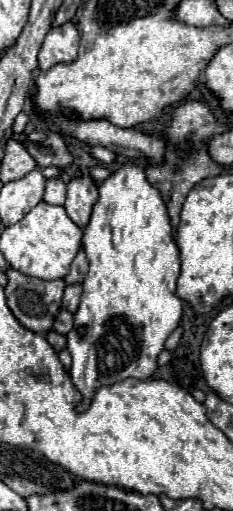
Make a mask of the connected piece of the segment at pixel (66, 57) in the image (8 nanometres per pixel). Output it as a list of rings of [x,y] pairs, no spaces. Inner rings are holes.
[[[72,22],[52,28],[38,52],[40,70],[50,70],[56,64],[72,64],[78,58],[78,42],[80,34]]]

